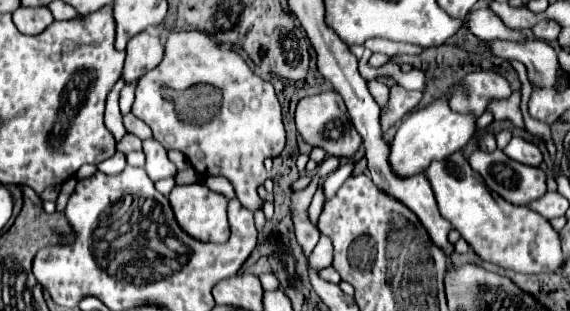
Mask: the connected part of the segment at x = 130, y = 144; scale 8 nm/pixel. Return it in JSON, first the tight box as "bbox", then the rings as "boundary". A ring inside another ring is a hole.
{"bbox":[116,134,142,154],"boundary":[[[126,134],[126,136],[122,138],[122,142],[116,144],[116,148],[118,148],[120,152],[124,152],[124,154],[128,154],[128,152],[132,152],[132,150],[142,150],[142,140],[140,140],[138,136],[134,136],[134,134]]]}

